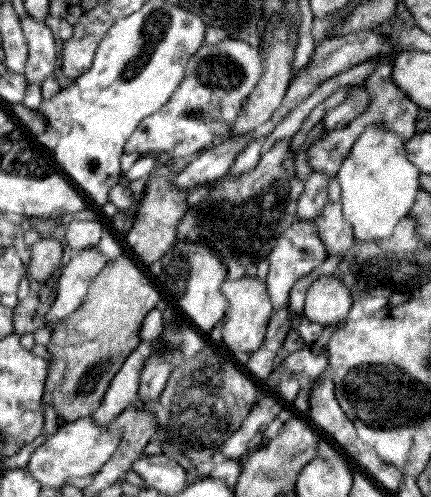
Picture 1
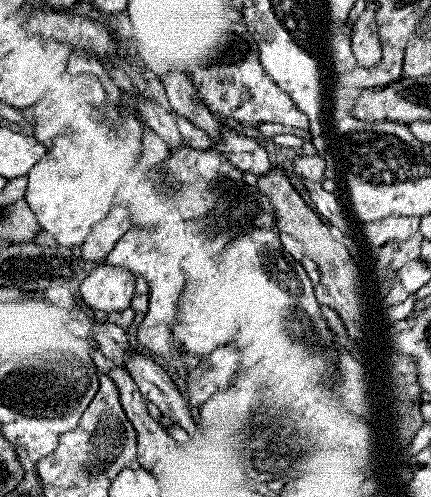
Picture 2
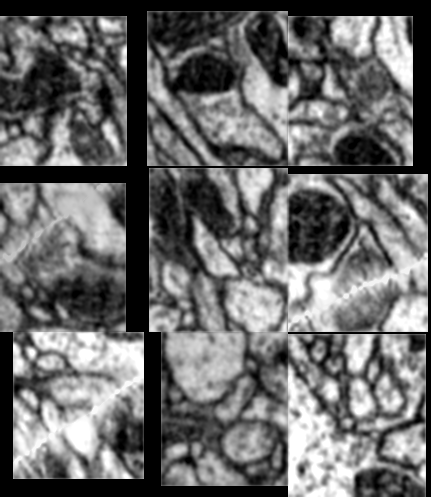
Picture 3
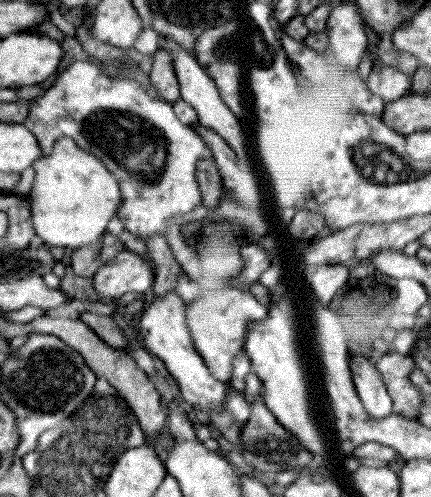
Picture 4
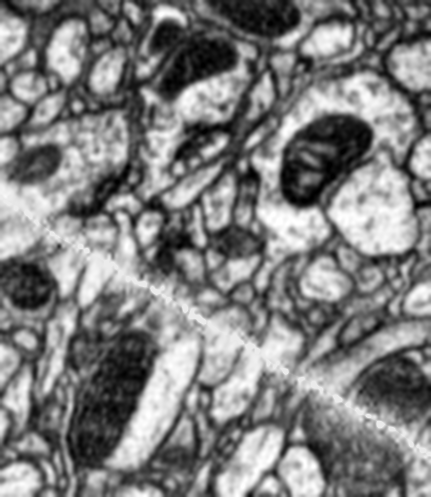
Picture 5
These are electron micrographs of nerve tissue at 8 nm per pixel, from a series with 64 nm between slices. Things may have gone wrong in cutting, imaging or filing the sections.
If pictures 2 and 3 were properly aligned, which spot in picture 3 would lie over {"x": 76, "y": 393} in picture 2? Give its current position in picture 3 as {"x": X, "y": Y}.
{"x": 333, "y": 235}

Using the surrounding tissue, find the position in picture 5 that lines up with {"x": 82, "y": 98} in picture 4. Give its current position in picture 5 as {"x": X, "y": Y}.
{"x": 368, "y": 106}

